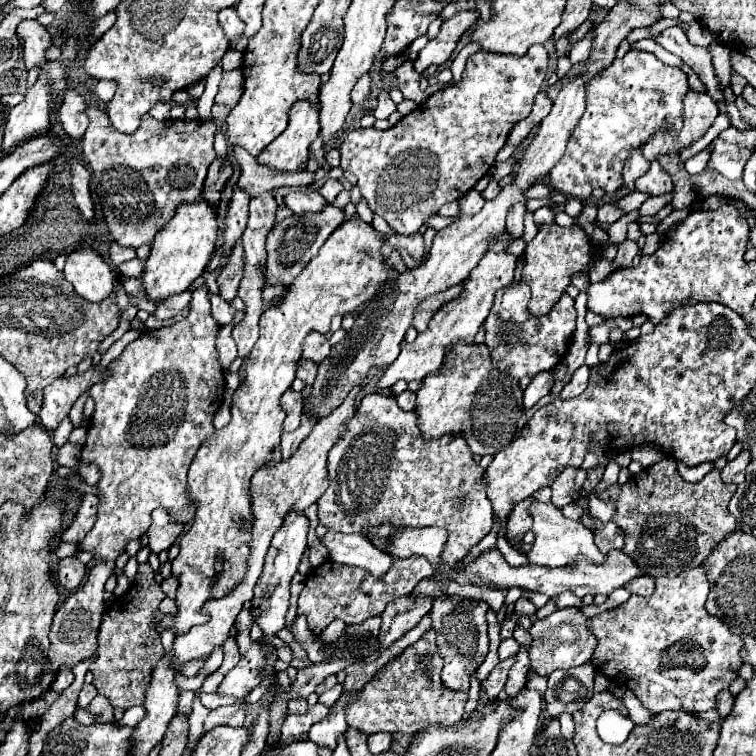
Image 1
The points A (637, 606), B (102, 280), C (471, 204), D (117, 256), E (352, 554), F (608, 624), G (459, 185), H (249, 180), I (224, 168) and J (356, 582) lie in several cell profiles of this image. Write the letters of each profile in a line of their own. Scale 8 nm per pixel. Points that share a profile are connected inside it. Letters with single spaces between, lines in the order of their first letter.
A F
B
C
D
E
G
H
I
J

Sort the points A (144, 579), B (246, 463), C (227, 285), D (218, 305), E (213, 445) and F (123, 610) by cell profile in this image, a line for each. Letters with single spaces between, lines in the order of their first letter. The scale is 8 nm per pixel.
A F
B E
C
D

